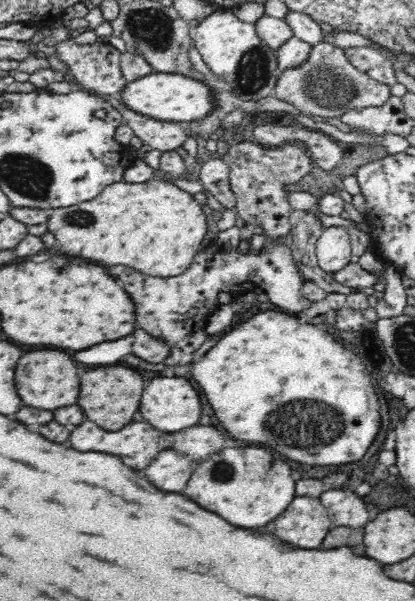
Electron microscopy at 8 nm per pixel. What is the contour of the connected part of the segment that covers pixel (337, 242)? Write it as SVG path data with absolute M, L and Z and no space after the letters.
M325 227L315 245L320 269L330 275L341 271L350 263L351 249L352 244L348 228Z

